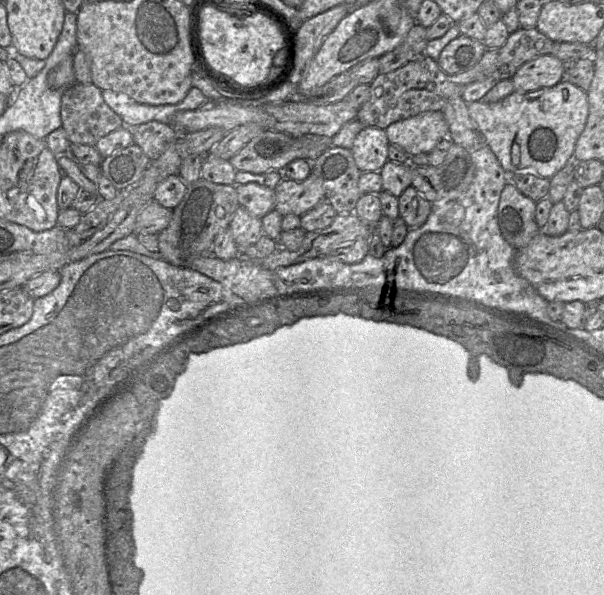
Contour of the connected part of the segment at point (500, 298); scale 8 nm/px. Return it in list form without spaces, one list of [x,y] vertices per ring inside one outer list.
[[[487,143],[472,151],[471,157],[474,178],[466,192],[457,199],[433,202],[426,222],[419,228],[409,228],[398,247],[387,248],[379,258],[367,254],[354,264],[326,255],[278,267],[273,270],[273,283],[279,294],[320,287],[388,285],[475,299],[486,305],[525,312],[555,326],[547,312],[548,301],[517,272],[517,250],[505,241],[499,228],[499,199],[510,175]]]

